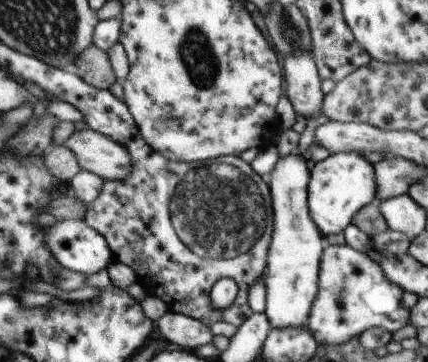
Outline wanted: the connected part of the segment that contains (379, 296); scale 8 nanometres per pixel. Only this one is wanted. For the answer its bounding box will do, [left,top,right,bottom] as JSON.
[307,244,411,345]

